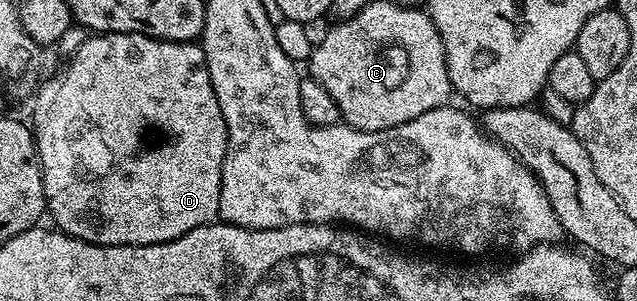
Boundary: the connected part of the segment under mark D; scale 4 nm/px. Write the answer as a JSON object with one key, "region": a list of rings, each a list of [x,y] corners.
{"region":[[[105,32],[89,35],[78,50],[67,57],[68,65],[56,77],[45,79],[37,88],[32,108],[30,127],[36,138],[36,153],[40,155],[40,173],[44,179],[44,202],[51,223],[67,236],[85,240],[88,244],[110,246],[146,246],[161,244],[182,238],[198,226],[213,223],[220,215],[220,183],[222,162],[228,145],[226,122],[222,118],[222,106],[214,94],[210,82],[210,70],[206,66],[203,47],[196,42],[183,40],[156,40],[140,32]]]}

